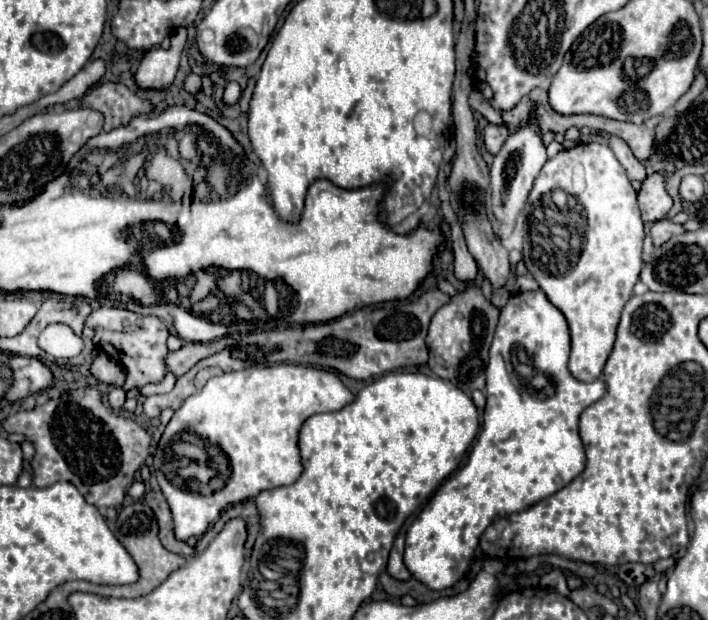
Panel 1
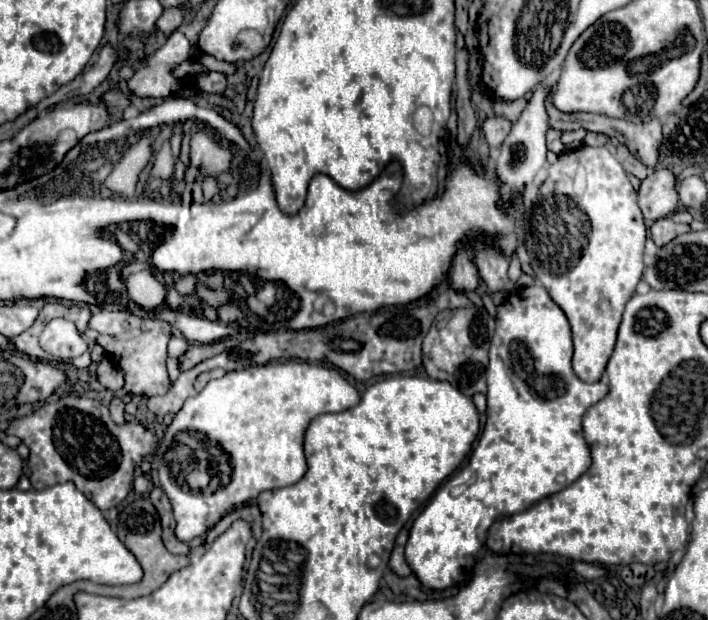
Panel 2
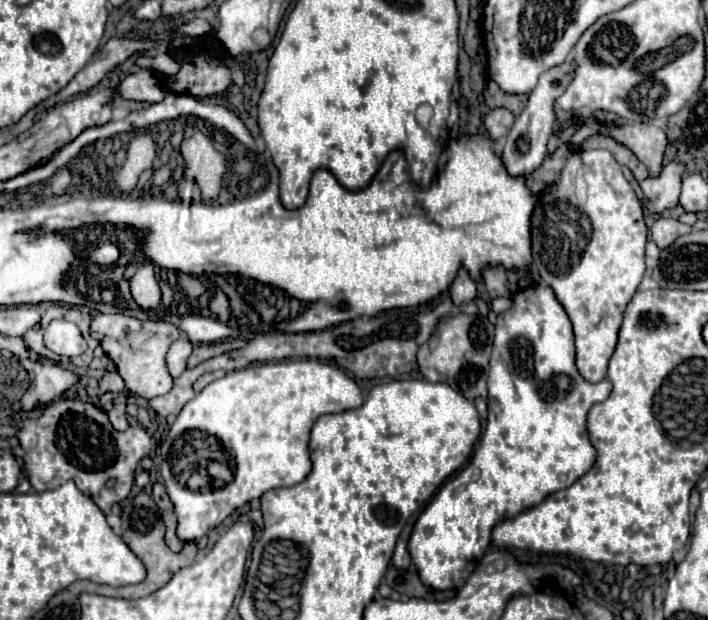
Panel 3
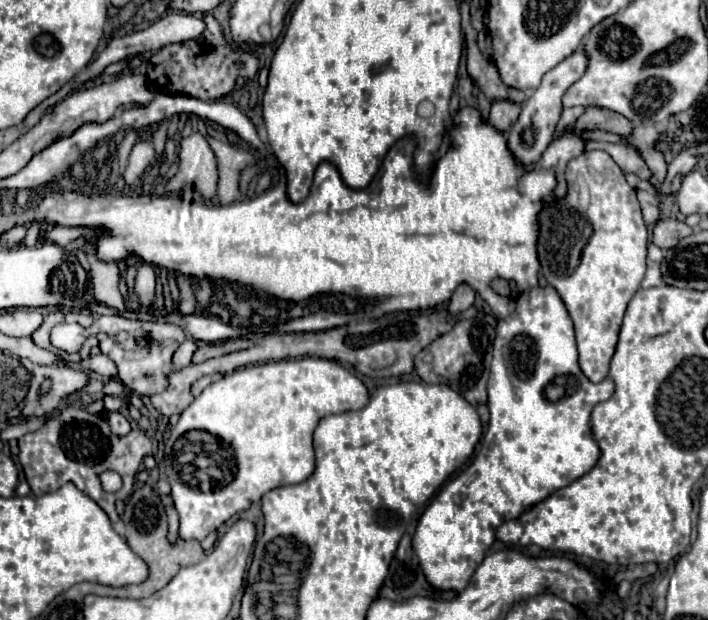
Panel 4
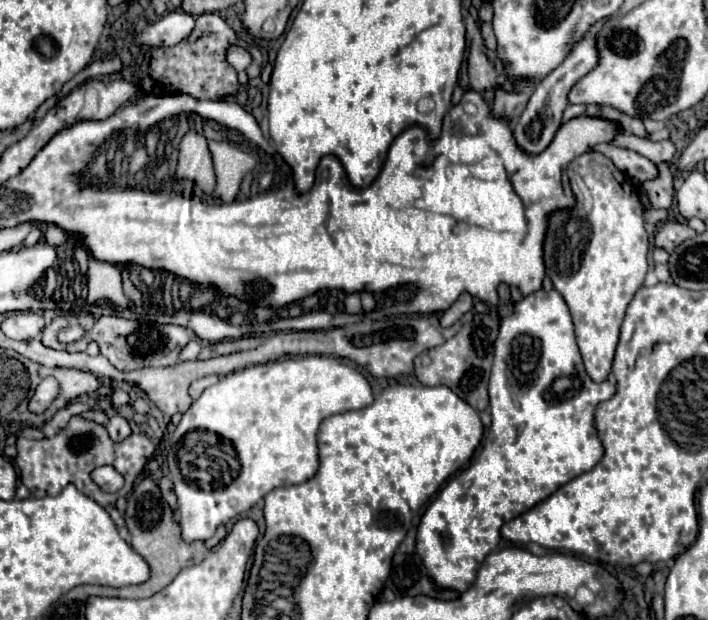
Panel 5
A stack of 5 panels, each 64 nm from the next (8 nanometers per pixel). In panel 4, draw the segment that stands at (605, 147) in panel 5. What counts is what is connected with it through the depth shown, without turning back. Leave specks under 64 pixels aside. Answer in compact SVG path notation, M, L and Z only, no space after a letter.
M588 140L584 148L586 148L586 150L606 150L606 152L614 158L614 162L616 162L626 174L632 172L632 174L636 174L636 176L642 178L642 180L648 180L648 178L652 176L652 172L648 170L646 162L644 162L644 160L640 158L640 154L638 154L632 146L628 146L628 144L610 144L610 142Z

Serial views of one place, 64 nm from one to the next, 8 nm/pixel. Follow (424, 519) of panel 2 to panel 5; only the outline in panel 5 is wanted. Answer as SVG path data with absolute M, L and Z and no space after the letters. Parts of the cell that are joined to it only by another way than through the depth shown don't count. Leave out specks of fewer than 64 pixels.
M536 290L524 296L514 306L514 312L502 318L494 343L494 363L488 382L492 414L490 432L474 462L452 478L426 508L416 532L416 552L420 554L426 572L436 586L466 592L484 558L496 548L500 538L498 532L504 522L528 512L540 500L546 500L552 492L556 492L556 488L592 470L600 462L604 448L594 428L594 410L614 392L614 380L596 384L586 374L574 338L572 316L564 298L556 290Z

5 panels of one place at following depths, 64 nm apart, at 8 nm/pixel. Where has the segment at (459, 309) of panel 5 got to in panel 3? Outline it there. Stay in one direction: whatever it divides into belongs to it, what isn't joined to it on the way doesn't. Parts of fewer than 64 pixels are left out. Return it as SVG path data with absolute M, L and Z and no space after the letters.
M466 268L458 270L458 274L450 286L450 296L452 296L454 304L462 304L462 302L476 298L476 282L470 278Z

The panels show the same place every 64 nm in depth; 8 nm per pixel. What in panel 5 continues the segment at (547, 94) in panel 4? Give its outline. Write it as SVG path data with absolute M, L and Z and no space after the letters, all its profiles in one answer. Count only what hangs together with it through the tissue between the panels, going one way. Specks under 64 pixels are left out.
M588 32L588 34L584 34L584 38L572 48L572 52L566 56L566 60L564 60L552 74L548 74L542 82L536 84L536 90L532 92L532 96L530 96L530 100L528 100L528 104L526 104L526 108L524 108L524 112L522 112L522 116L520 116L520 120L518 120L518 124L516 124L514 130L512 130L514 140L516 140L516 144L518 144L518 148L520 148L522 152L534 156L534 154L540 154L540 152L552 142L556 130L558 130L560 124L562 124L562 112L564 112L564 108L568 106L568 98L566 98L566 96L568 96L570 88L572 88L582 76L586 76L596 64L598 64L596 38L594 38L592 32Z

